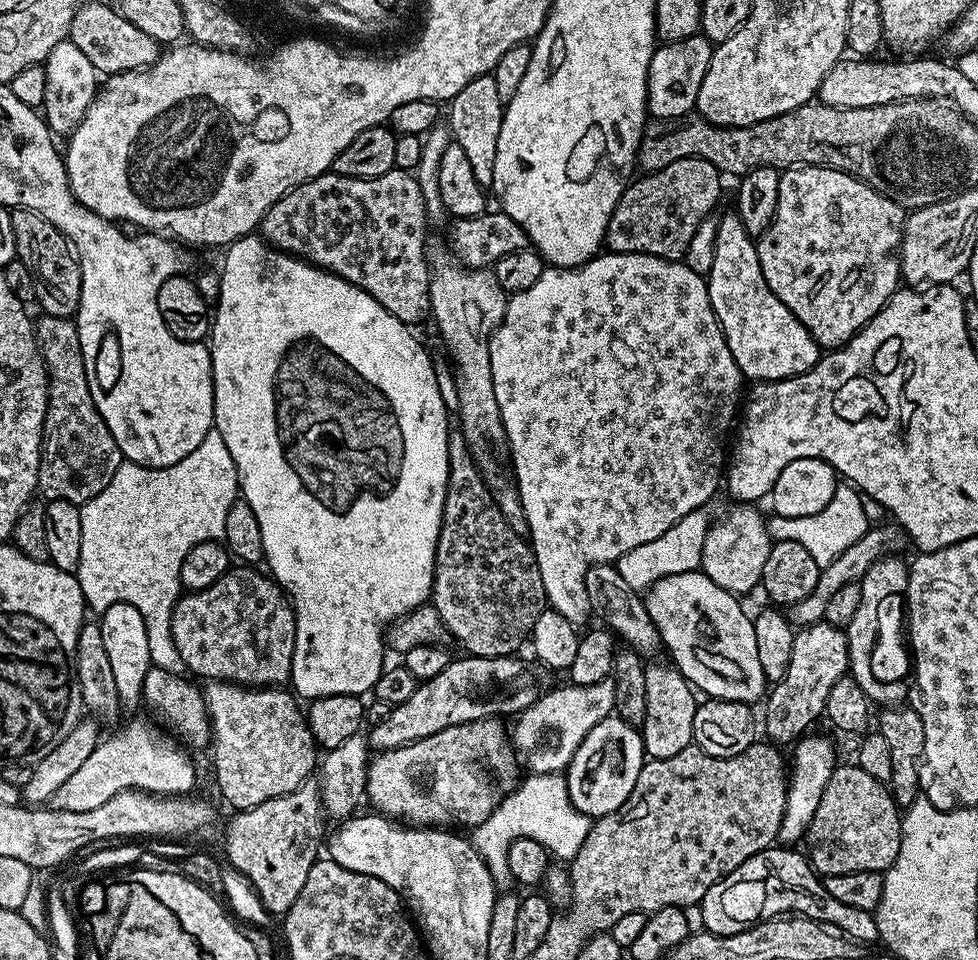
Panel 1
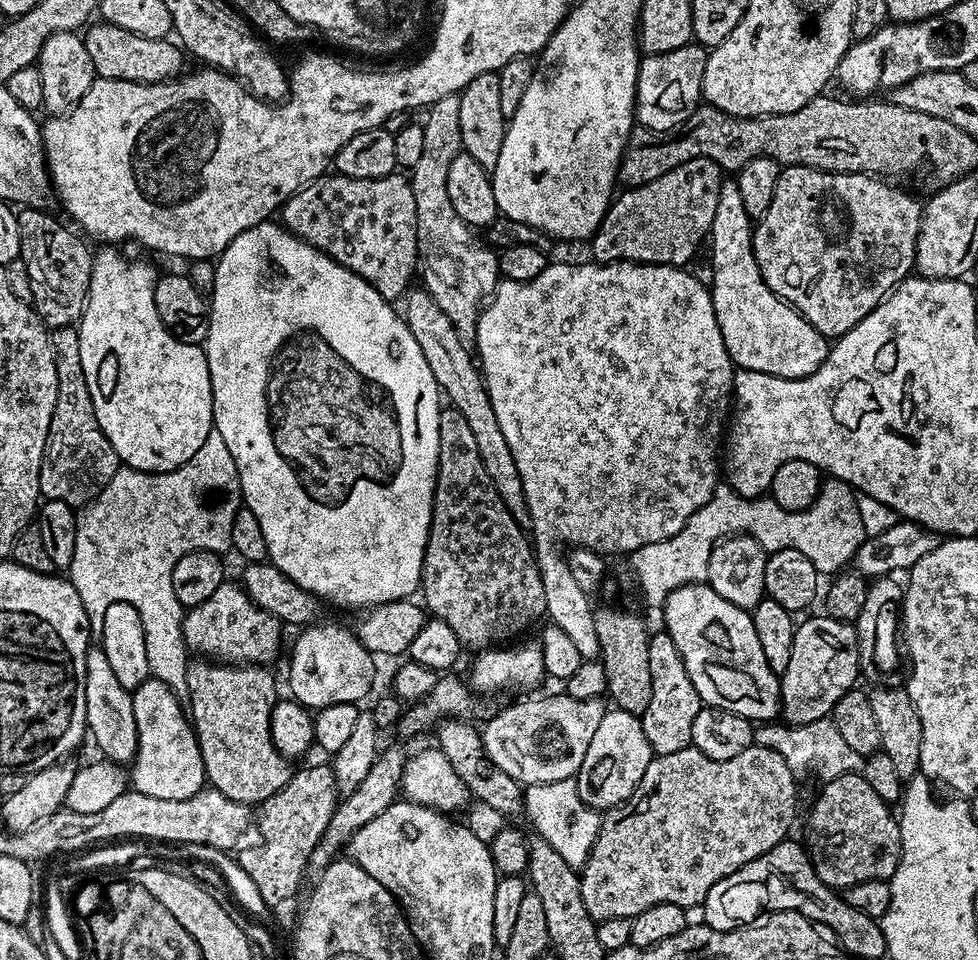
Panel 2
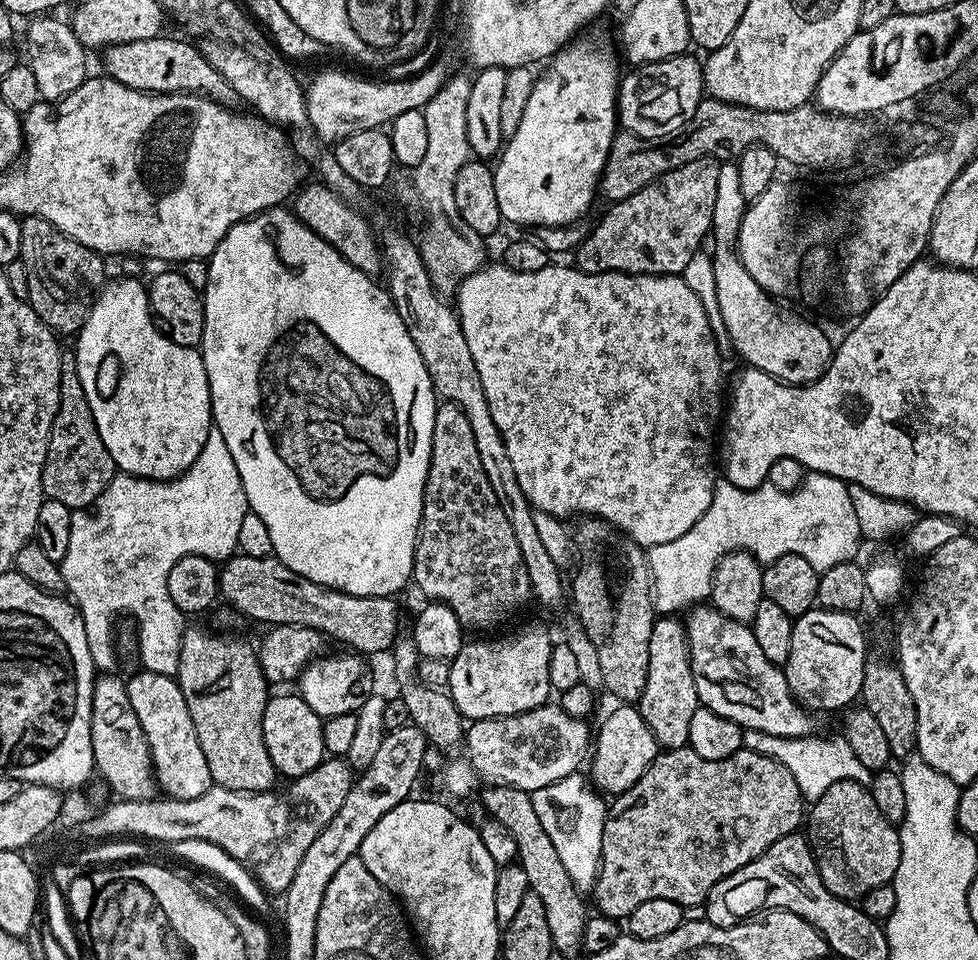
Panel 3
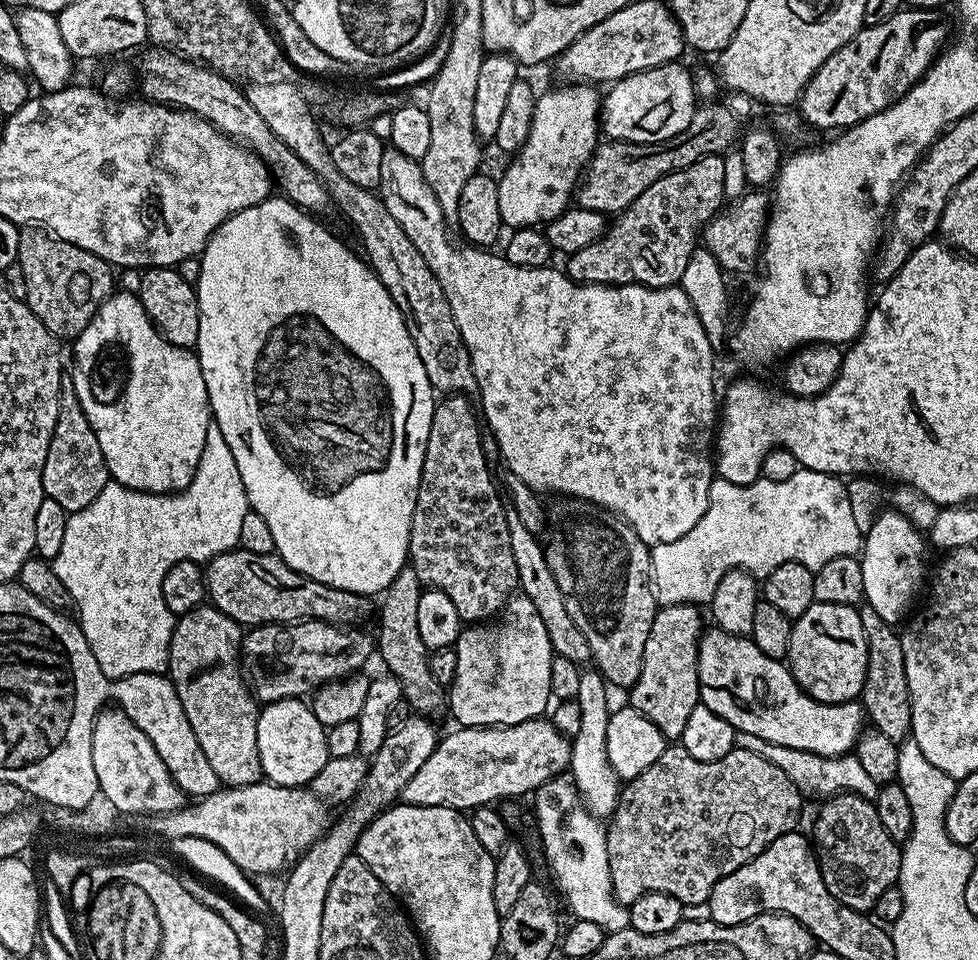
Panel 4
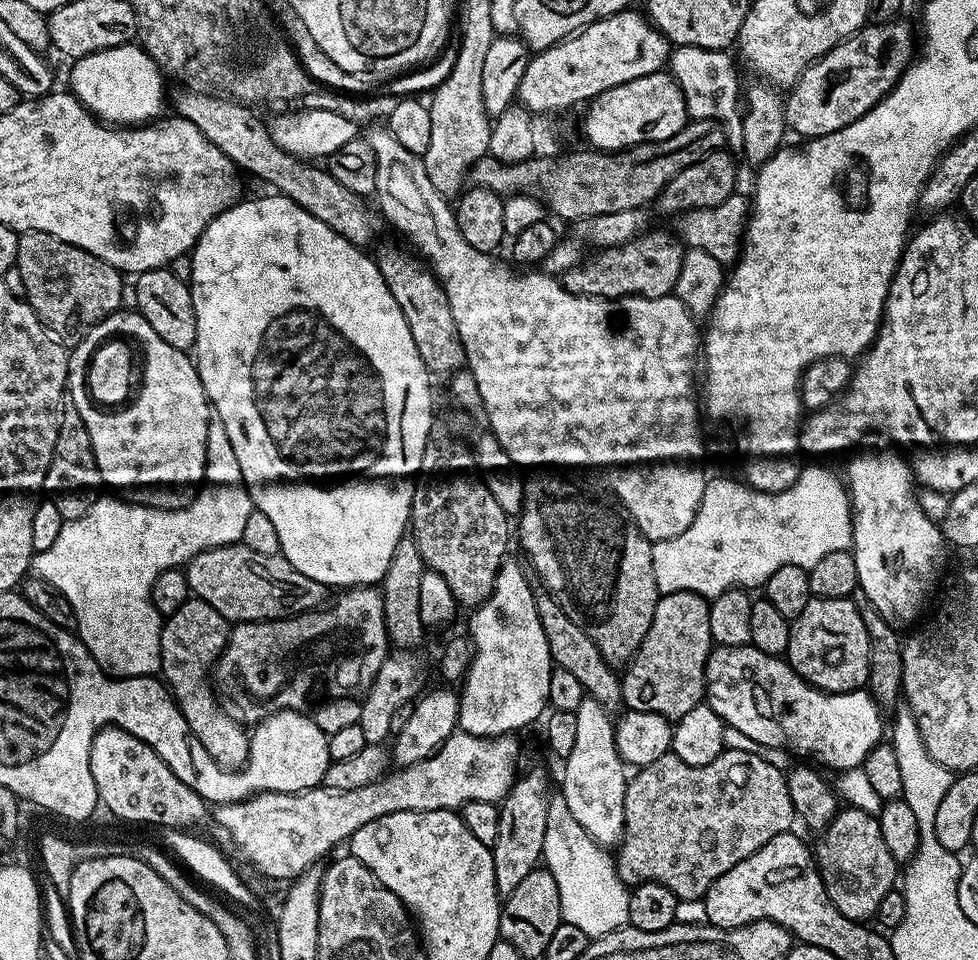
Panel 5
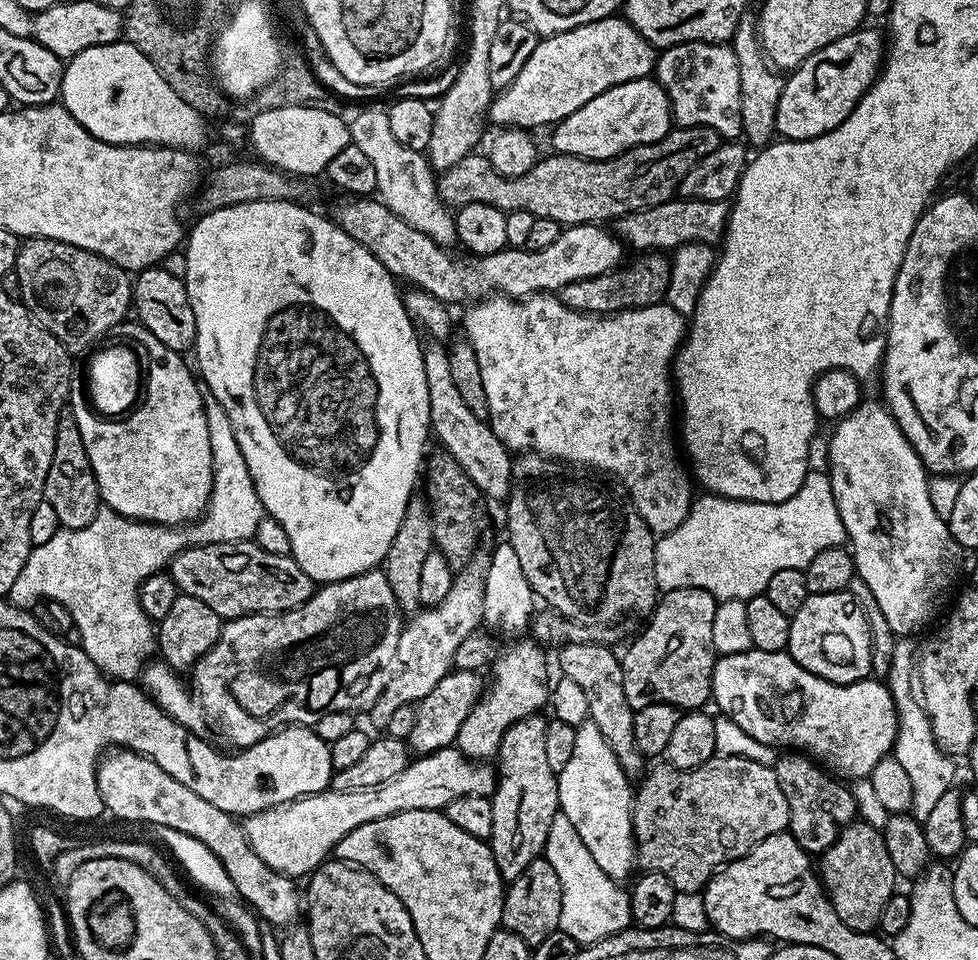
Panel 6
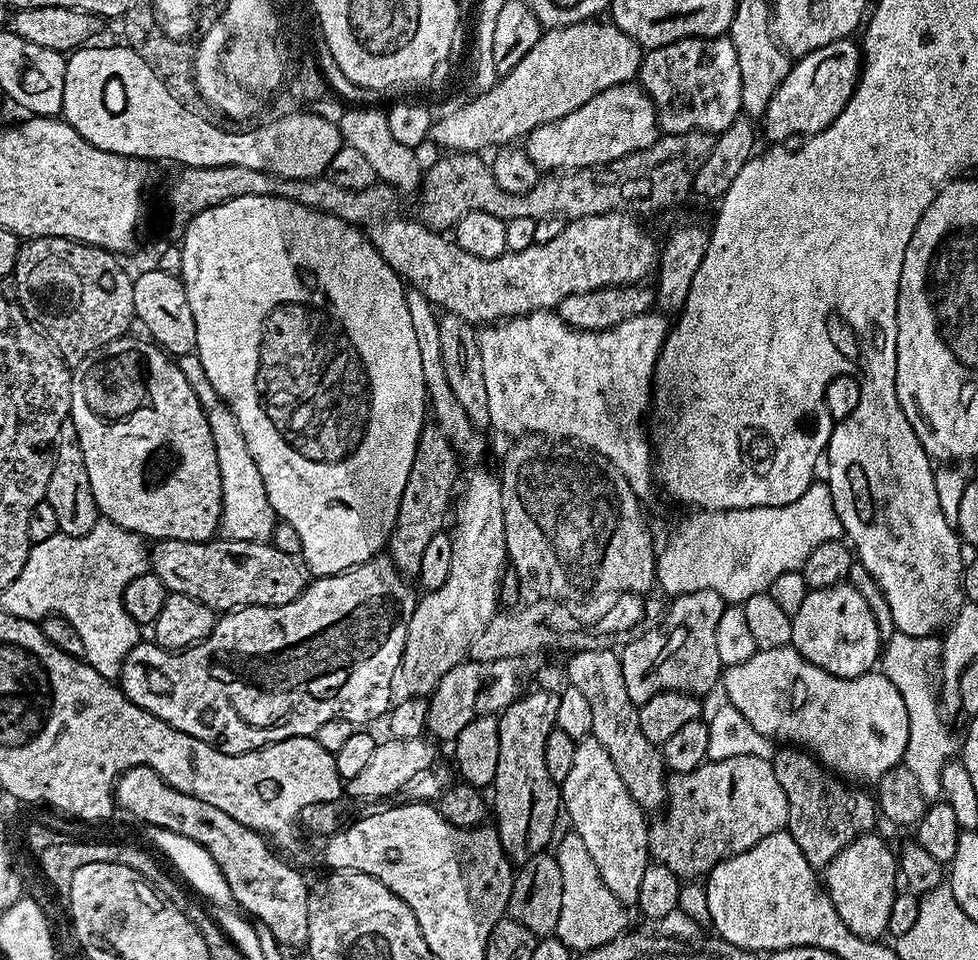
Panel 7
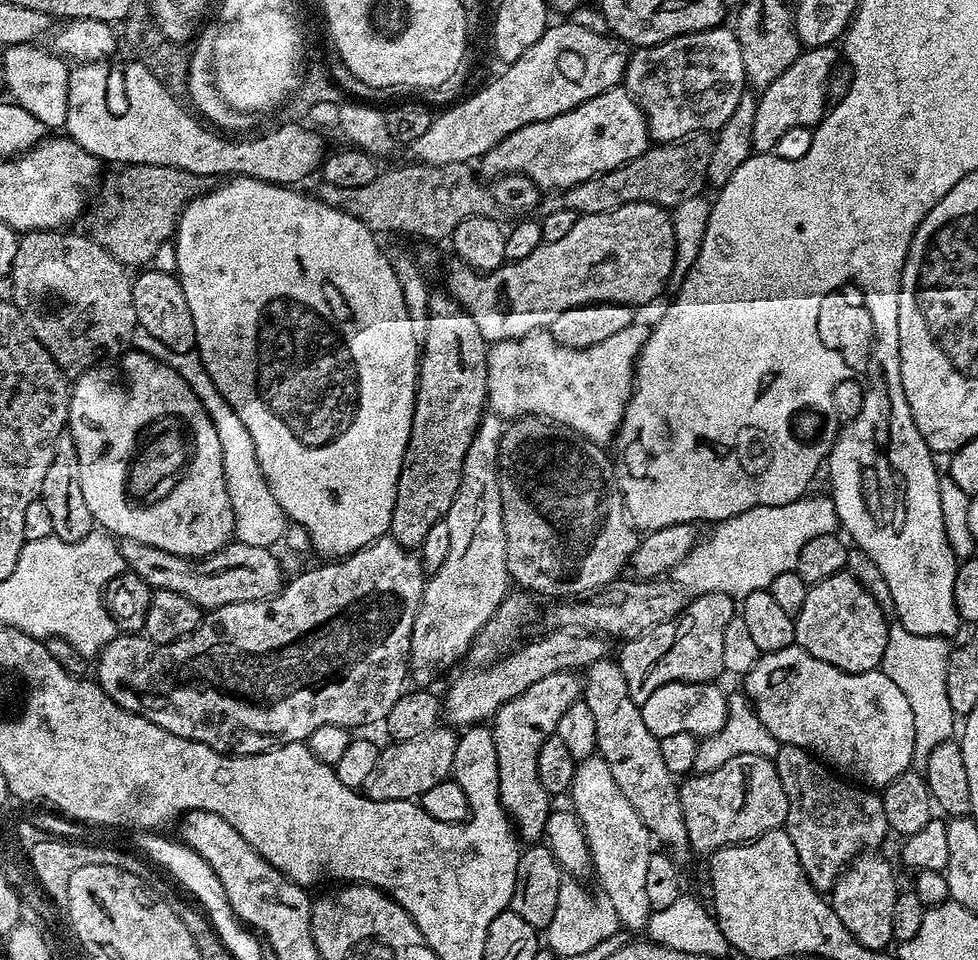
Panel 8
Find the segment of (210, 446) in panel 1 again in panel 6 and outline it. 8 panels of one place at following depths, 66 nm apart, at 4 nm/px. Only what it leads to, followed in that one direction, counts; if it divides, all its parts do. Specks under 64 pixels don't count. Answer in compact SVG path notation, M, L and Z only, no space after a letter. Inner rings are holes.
M209 391L203 393L204 413L208 415L208 429L210 430L210 446L212 447L212 493L208 499L208 507L205 508L203 516L199 520L183 526L169 526L167 524L147 524L144 520L132 520L129 516L119 516L113 508L104 506L94 518L94 522L90 522L90 526L82 526L81 528L61 528L59 532L54 534L54 538L50 538L50 542L42 542L35 545L32 552L26 558L26 566L22 566L22 574L18 574L18 578L14 581L14 586L7 594L7 599L13 604L21 606L32 606L37 602L45 600L57 600L62 602L62 606L66 606L66 610L70 610L70 614L74 618L74 622L80 631L79 647L83 648L85 654L93 660L101 672L112 680L135 681L137 677L144 671L145 664L153 659L154 653L158 648L158 632L154 627L154 622L140 605L140 587L142 582L146 582L146 578L150 578L150 574L155 572L163 572L172 563L172 559L176 557L182 550L193 548L199 544L217 544L218 542L238 542L239 540L252 540L258 530L258 524L261 519L266 516L262 502L258 498L258 490L254 490L254 482L250 478L250 470L246 470L246 458L242 458L242 450L238 450L238 438L234 438L234 426L230 426L230 418L226 414L226 410L222 410L222 406L218 402L218 398L214 398L214 394Z

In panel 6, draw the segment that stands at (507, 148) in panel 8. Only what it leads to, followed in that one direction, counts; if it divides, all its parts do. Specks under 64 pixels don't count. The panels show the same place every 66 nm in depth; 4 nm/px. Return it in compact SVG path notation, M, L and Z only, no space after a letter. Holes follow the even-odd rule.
M645 78L614 86L598 94L598 98L590 98L586 106L574 110L574 114L551 129L552 144L561 156L605 160L631 148L658 142L673 127L672 107L666 90L662 90L654 78Z

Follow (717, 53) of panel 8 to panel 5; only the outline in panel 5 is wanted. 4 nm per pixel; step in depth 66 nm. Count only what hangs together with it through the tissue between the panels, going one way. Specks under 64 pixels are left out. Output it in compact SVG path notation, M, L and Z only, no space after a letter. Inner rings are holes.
M682 44L671 49L666 68L684 91L686 110L691 119L717 120L725 130L730 129L731 132L732 127L731 135L739 138L744 125L742 84L740 88L740 76L736 73L737 61L732 61L728 55L727 51L719 48Z

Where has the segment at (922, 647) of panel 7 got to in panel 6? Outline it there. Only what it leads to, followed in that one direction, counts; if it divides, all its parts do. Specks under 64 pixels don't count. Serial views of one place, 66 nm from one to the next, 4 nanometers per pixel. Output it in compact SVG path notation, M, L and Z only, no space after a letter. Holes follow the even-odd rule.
M912 638L897 639L886 683L896 703L896 717L898 718L894 754L898 758L898 762L902 762L910 783L914 785L911 815L922 822L926 818L930 818L930 809L936 805L938 798L942 798L942 794L946 794L953 787L952 779L956 776L957 761L942 751L939 742L936 741L934 730L930 726L930 718L926 714L918 695L917 685L914 683L917 659L917 641Z

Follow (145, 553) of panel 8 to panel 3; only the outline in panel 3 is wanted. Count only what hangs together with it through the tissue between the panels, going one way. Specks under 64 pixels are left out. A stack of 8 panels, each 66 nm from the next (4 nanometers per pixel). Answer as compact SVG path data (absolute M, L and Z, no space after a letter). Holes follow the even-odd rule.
M243 554L233 555L231 558L223 561L222 567L219 569L220 573L220 596L228 604L233 604L238 611L244 616L249 616L252 620L261 620L264 626L275 626L278 624L293 624L299 628L309 628L315 632L323 634L325 637L331 638L333 636L336 640L341 640L344 644L349 644L349 649L355 650L357 653L365 654L364 652L384 652L387 653L395 643L400 628L400 608L395 603L397 602L391 596L355 596L354 594L346 594L339 592L336 588L327 588L318 582L310 582L310 578L302 578L302 574L294 574L294 570L290 570L287 566L276 559L275 555L262 558L248 557Z

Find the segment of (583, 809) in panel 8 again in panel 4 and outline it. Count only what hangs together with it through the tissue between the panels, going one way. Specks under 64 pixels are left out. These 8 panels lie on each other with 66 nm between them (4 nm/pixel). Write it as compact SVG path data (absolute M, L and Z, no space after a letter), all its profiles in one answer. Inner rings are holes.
M588 666L581 671L575 701L582 710L582 723L578 734L571 737L570 779L576 785L576 790L580 794L580 801L584 807L597 818L611 817L612 811L616 808L616 803L620 801L622 787L622 781L610 766L610 758L606 754L606 730L610 715L608 692L610 693L609 685L595 667Z

